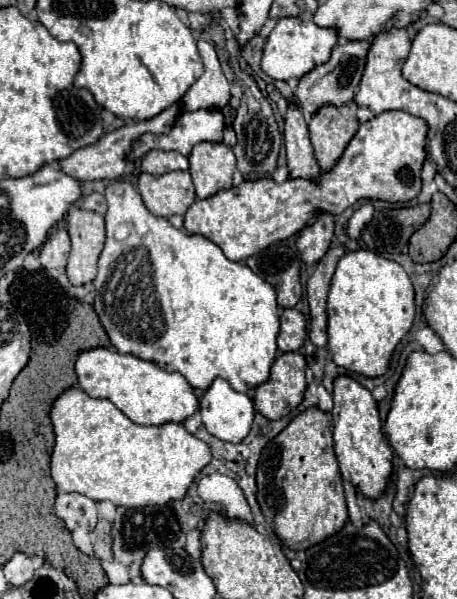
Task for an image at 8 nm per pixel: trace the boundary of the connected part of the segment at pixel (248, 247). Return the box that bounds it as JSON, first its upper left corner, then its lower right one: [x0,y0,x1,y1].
[184,111,428,261]

